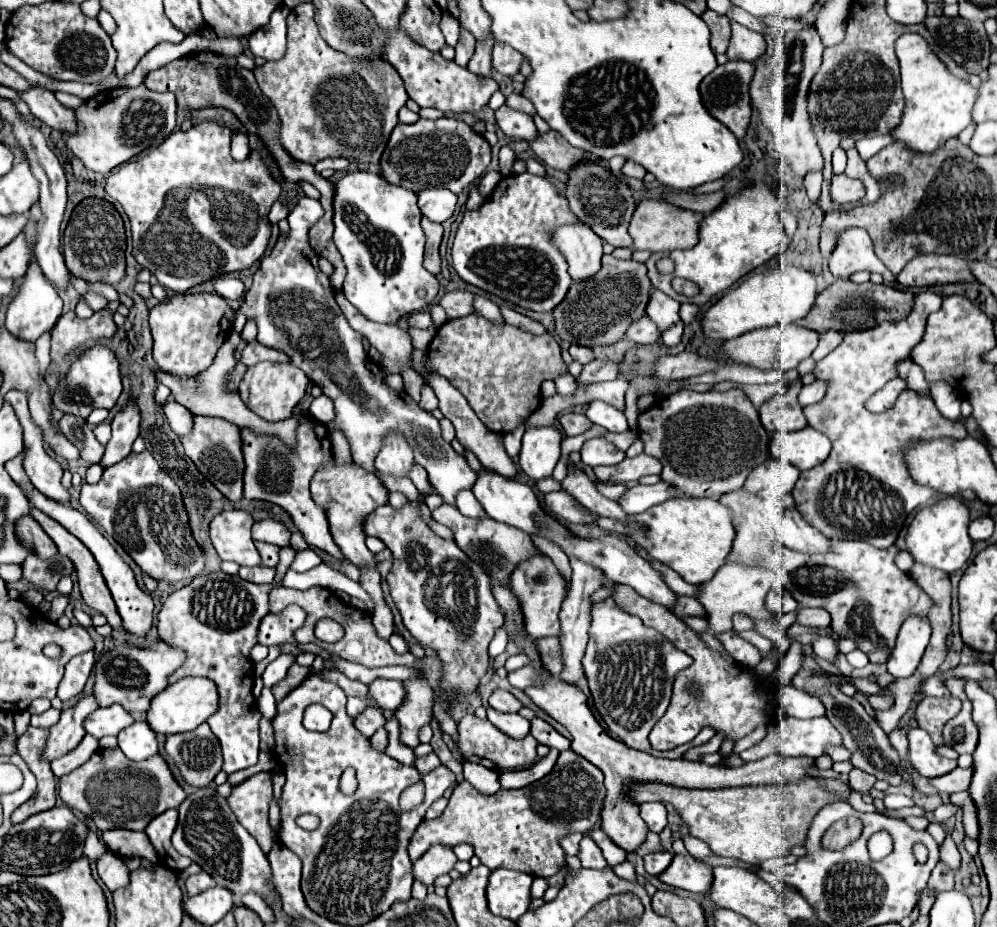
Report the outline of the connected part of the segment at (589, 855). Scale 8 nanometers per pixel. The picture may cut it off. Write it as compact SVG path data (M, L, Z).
M584 835L584 839L580 841L578 859L582 861L582 867L594 867L594 869L606 867L606 859L602 857L600 847L594 843L594 839L590 835Z

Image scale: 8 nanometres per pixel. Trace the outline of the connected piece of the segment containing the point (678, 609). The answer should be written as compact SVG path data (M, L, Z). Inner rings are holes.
M678 597L678 603L670 611L678 613L678 615L698 615L698 617L702 617L706 613L702 603L694 597Z

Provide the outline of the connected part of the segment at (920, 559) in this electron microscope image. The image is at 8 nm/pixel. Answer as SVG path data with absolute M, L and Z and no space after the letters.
M944 497L924 507L914 517L906 533L906 547L916 563L922 563L930 569L938 569L952 575L962 569L962 565L968 561L972 553L972 539L968 535L968 523L970 523L970 517L968 517L966 505L954 497Z

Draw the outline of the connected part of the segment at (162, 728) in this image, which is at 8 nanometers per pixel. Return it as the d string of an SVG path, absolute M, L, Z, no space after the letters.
M182 677L174 685L168 685L164 691L160 691L152 699L152 705L148 711L148 725L156 733L164 733L164 735L186 733L186 731L194 731L198 725L202 725L216 711L218 711L216 683L206 677Z

